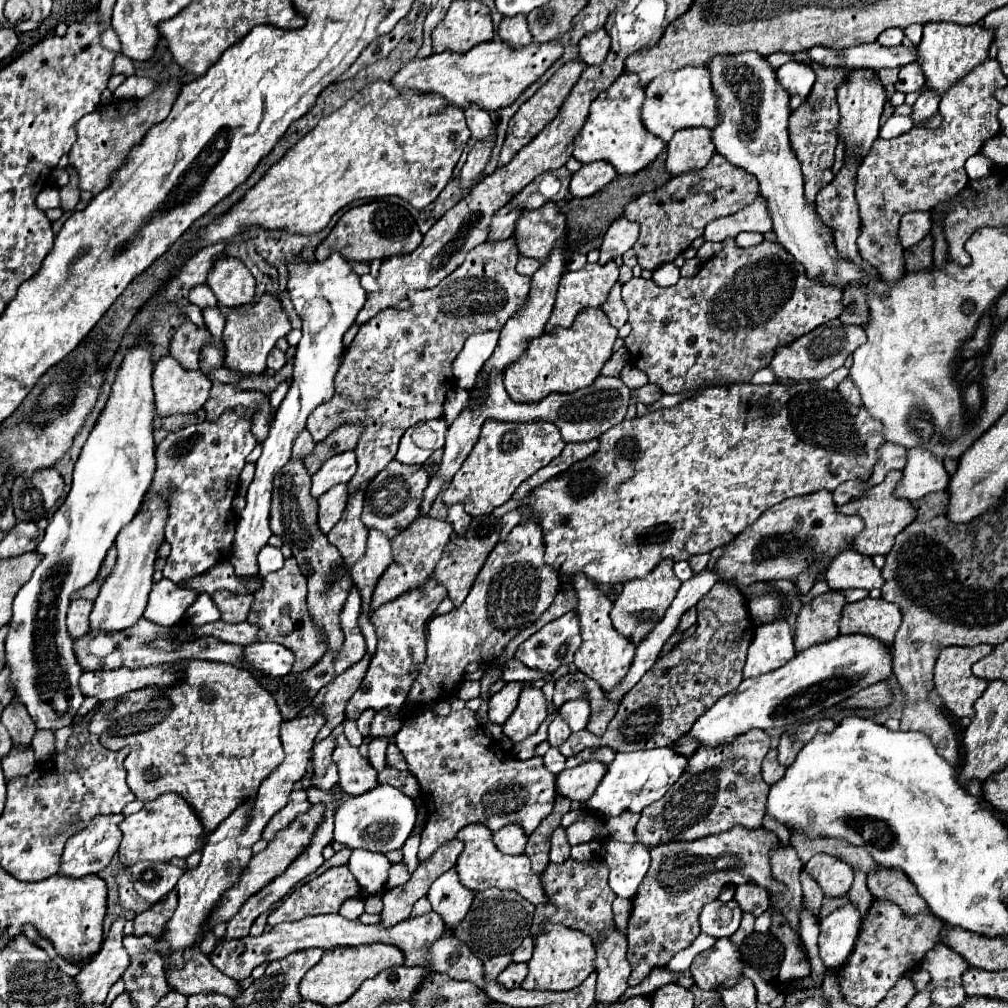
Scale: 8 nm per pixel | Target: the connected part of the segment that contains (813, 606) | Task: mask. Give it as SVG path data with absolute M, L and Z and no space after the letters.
M827 591L803 605L795 625L795 649L803 651L839 637L839 617L845 603L843 591Z

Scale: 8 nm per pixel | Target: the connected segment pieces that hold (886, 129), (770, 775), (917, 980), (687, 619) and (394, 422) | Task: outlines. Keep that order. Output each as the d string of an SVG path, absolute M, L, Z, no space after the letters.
M893 115L881 129L881 137L891 137L891 135L899 135L899 133L905 133L909 131L909 127L913 127L913 123L909 125L909 117L897 117Z
M771 749L771 751L765 755L763 765L761 765L761 771L763 771L765 783L769 783L769 785L773 785L773 783L783 775L785 767L777 761L777 751L775 751L775 749Z
M920 968L917 969L916 971L911 973L912 975L911 980L917 990L917 992L920 992L923 990L929 983L930 981L930 975L927 971L924 969Z
M691 607L691 609L685 611L685 615L679 619L679 625L677 625L675 633L683 633L683 631L687 631L691 625L695 625L695 619L697 619L697 611L695 611L695 607Z
M513 239L491 245L483 243L469 251L465 263L459 265L451 275L447 275L437 287L409 291L407 295L407 299L411 301L409 311L385 309L359 327L359 333L347 347L339 371L335 375L335 395L329 401L315 407L315 411L307 419L307 431L311 433L313 441L323 441L323 435L329 435L333 429L337 429L337 419L365 425L365 431L355 447L359 467L353 479L349 481L349 495L353 495L361 487L361 483L373 479L373 475L377 475L377 471L381 471L395 457L399 439L407 427L443 415L443 401L447 389L455 387L451 363L463 349L465 339L477 331L501 329L505 325L505 319L517 313L517 307L521 307L521 299L525 299L525 295L529 293L531 283L531 277L523 277L515 271L517 259L519 251Z

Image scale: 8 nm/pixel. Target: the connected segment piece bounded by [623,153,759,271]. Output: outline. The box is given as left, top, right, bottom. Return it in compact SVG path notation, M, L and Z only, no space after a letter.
M715 153L703 169L671 177L663 187L631 201L625 207L623 217L639 223L641 227L639 239L633 245L639 267L653 271L663 263L671 263L691 245L693 239L701 237L701 231L709 221L741 211L743 207L753 203L757 195L757 179L745 169L725 161L723 155Z

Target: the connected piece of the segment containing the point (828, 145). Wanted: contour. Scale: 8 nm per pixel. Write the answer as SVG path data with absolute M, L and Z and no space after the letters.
M813 67L817 81L807 97L807 101L795 109L789 117L789 141L795 151L805 179L805 199L807 203L815 201L815 195L833 179L831 167L835 161L837 147L837 123L839 122L839 107L836 101L837 87L851 77L851 69L835 69L833 67Z

